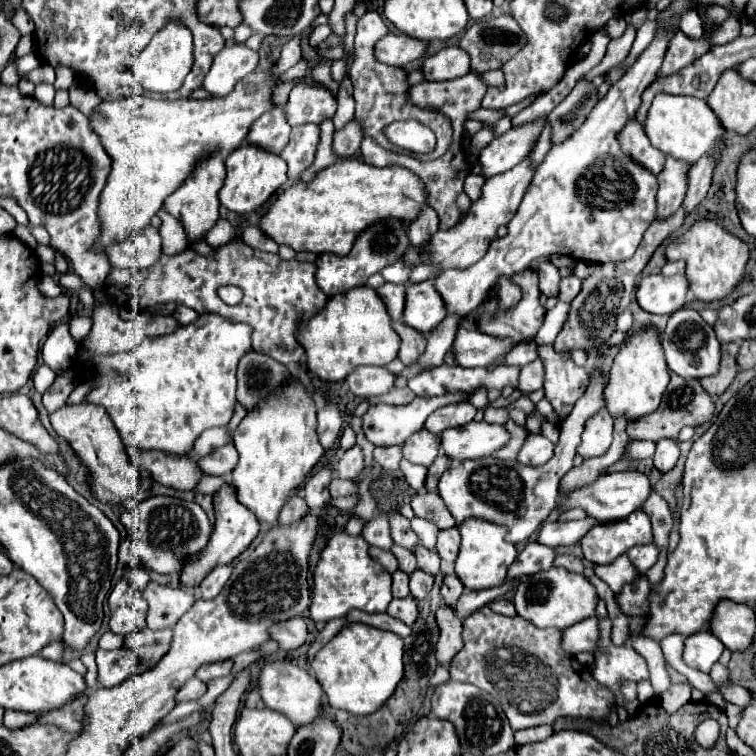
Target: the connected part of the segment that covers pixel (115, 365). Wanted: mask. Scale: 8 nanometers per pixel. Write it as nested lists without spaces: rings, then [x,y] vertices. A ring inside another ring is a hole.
[[[200,316],[194,324],[188,324],[188,326],[182,326],[178,328],[176,332],[168,334],[168,336],[162,336],[162,338],[156,338],[156,340],[144,340],[134,352],[128,352],[128,354],[110,354],[110,356],[100,356],[100,358],[94,358],[90,364],[88,364],[88,372],[96,372],[98,378],[96,378],[96,388],[86,396],[86,402],[92,402],[92,404],[100,404],[106,408],[110,420],[114,422],[114,426],[118,428],[122,440],[126,446],[136,446],[136,448],[142,448],[142,450],[162,450],[162,452],[168,452],[168,454],[188,454],[194,440],[208,428],[216,428],[216,426],[226,426],[234,414],[234,404],[236,404],[236,398],[234,398],[234,392],[236,392],[236,366],[238,366],[238,360],[244,356],[244,352],[250,350],[250,326],[246,324],[230,324],[226,320],[222,320],[220,316]]]

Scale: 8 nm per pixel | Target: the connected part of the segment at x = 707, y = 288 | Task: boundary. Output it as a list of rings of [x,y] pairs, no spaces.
[[[696,220],[688,230],[678,236],[676,244],[666,248],[666,260],[684,260],[686,262],[686,278],[694,296],[702,302],[720,300],[730,294],[746,274],[746,262],[750,258],[748,244],[726,232],[722,224],[716,220]]]

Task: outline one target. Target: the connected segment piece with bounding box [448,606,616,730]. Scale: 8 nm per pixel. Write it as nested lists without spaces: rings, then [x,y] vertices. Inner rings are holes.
[[[482,606],[474,614],[470,614],[464,620],[464,648],[452,658],[448,670],[450,678],[458,682],[470,682],[478,686],[480,690],[492,694],[504,708],[512,730],[530,728],[530,726],[542,726],[542,724],[554,724],[560,716],[572,716],[572,718],[588,718],[596,724],[602,724],[608,720],[616,698],[592,676],[592,668],[580,664],[574,656],[564,652],[562,648],[562,630],[558,628],[534,628],[528,620],[522,616],[504,616],[492,612],[488,606]]]

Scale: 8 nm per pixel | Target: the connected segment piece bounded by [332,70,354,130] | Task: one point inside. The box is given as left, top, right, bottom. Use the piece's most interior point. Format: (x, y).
(345, 113)

